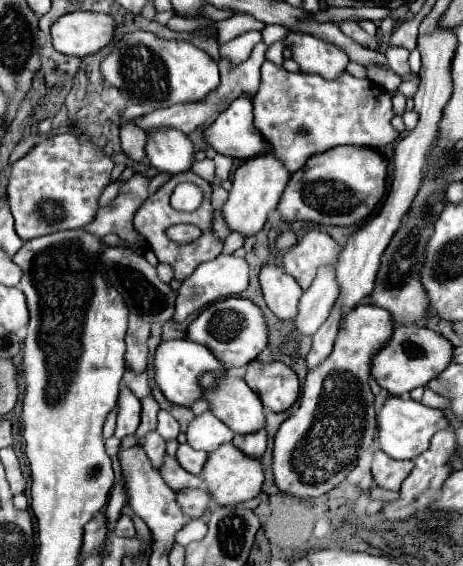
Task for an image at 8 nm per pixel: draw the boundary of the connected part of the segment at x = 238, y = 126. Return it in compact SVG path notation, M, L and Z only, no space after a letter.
M238 96L232 100L230 106L216 118L216 122L206 128L204 136L216 152L238 160L272 152L272 146L254 126L252 96Z

